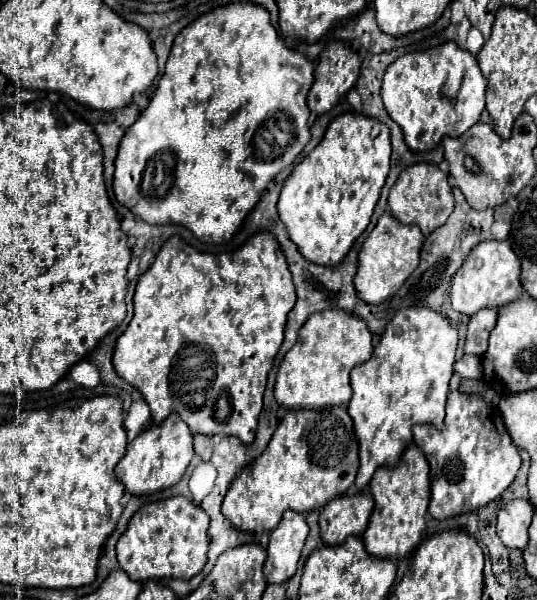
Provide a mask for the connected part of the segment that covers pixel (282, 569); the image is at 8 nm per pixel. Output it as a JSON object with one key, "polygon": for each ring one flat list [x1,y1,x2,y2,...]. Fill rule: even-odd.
{"polygon":[[287,510,279,526,269,536,267,560,263,566,263,574,269,584,283,584,295,574,307,534,309,526,305,516]]}

